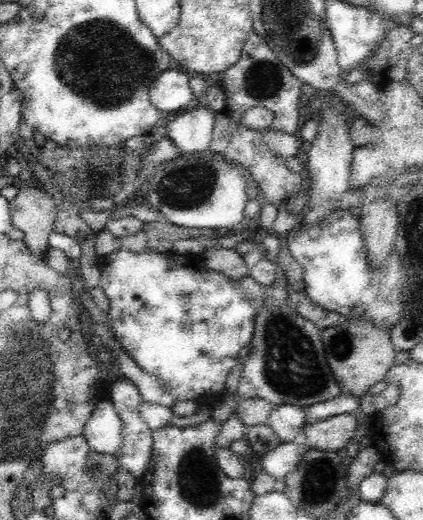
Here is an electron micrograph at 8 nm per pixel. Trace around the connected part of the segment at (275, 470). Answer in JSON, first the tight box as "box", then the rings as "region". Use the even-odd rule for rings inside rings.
{"box":[263,442,308,479],"region":[[[283,442],[275,450],[263,455],[263,471],[275,479],[284,479],[303,462],[308,446],[298,446],[295,442]]]}

